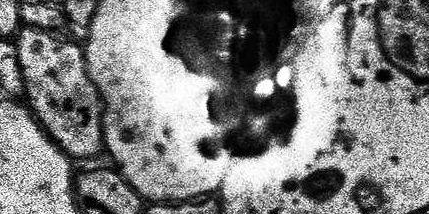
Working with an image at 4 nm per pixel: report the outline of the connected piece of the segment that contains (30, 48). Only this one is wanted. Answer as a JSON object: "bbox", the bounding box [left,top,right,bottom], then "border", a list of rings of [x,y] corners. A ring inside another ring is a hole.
{"bbox":[16,28,105,160],"border":[[[24,28],[16,35],[18,61],[22,64],[26,105],[36,117],[36,123],[47,132],[54,145],[73,160],[96,158],[105,153],[104,104],[88,71],[88,55],[79,41],[69,40],[59,34],[42,32],[38,28]]]}

